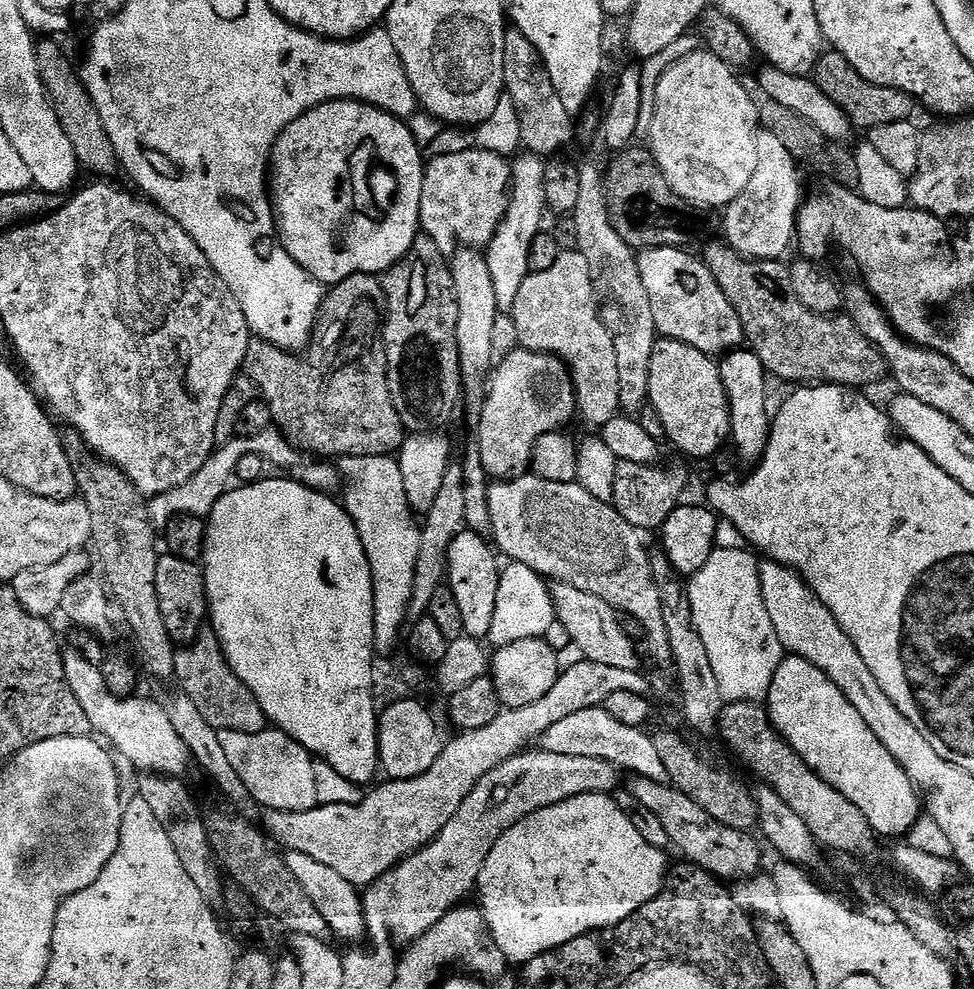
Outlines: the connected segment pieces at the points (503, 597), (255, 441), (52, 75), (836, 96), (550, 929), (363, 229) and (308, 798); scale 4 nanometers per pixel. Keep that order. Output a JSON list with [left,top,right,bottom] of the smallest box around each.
[[487,563,557,649],[148,426,302,526],[38,38,118,178],[814,50,918,130],[478,792,670,966],[270,100,426,285],[220,730,321,812]]

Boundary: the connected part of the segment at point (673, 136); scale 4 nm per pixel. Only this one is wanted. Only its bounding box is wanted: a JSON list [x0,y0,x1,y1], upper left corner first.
[650,50,762,210]

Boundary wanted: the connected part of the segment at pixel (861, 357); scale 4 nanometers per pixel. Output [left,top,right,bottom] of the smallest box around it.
[703,243,889,390]

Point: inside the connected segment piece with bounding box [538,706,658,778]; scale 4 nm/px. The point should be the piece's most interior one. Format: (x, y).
(595, 733)

